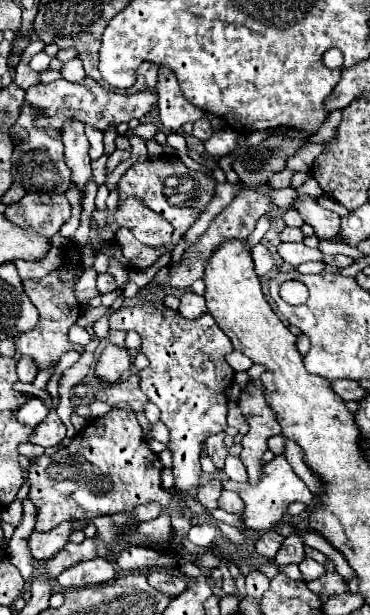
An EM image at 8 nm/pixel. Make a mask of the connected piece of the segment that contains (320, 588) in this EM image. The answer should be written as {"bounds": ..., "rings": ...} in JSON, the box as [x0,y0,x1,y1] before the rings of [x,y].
{"bounds":[307,562,349,596],"rings":[[[325,562],[325,570],[327,570],[327,574],[323,578],[313,580],[313,582],[307,582],[307,586],[309,586],[311,592],[325,594],[325,596],[335,596],[335,594],[349,592],[347,580],[335,570],[335,564],[333,562]]]}

